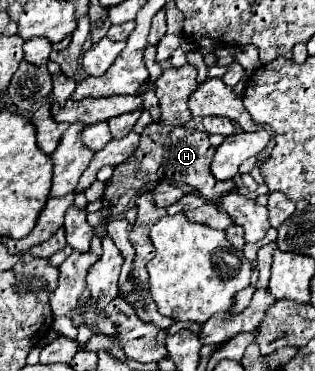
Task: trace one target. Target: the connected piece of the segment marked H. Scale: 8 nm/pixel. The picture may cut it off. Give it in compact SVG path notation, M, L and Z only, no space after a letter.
M150 123L140 137L140 147L136 153L114 167L114 175L110 183L106 183L104 195L110 199L112 209L110 211L98 211L98 213L88 213L88 223L92 227L100 225L106 217L108 219L118 219L122 217L132 205L134 205L134 195L140 195L142 187L162 183L162 181L172 181L176 185L190 185L194 187L200 195L204 195L208 201L216 201L218 197L226 195L230 187L234 187L234 181L218 181L210 173L210 161L214 157L214 147L208 141L208 133L194 131L188 127L178 127L170 129L170 125L160 125L160 123Z

